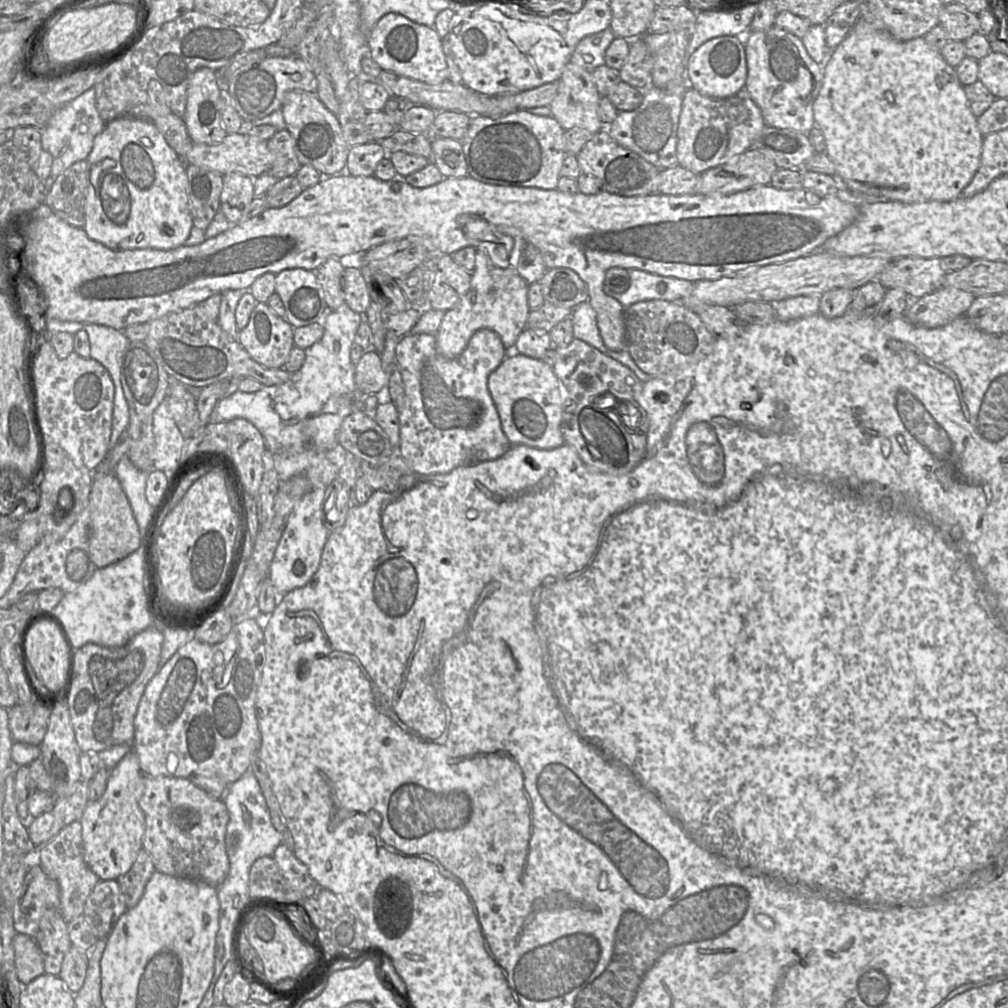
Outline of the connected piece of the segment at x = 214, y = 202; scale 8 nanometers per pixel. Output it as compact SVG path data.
M186 164L187 194L193 226L205 231L220 210L223 175Z

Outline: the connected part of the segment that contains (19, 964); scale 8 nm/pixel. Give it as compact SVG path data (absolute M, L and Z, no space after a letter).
M17 933L13 945L16 975L23 985L45 973L43 954L34 938Z

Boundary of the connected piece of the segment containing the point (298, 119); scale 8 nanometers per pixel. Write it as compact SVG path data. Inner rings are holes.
M292 90L285 94L281 111L286 129L294 140L294 152L301 165L314 167L323 177L343 174L349 147L336 115L329 111L316 93Z

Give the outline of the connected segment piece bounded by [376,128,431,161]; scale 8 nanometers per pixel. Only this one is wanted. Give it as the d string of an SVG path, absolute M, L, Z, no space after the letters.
M397 128L390 136L376 141L388 153L405 152L430 159L431 144L426 134L414 134Z

